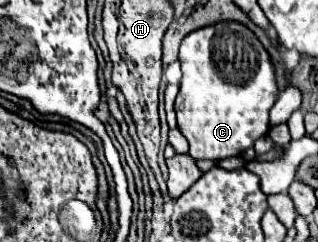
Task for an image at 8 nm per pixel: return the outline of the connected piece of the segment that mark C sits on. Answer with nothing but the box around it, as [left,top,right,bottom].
[175,22,279,160]

